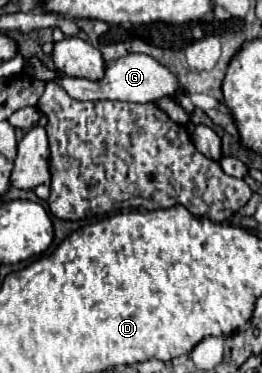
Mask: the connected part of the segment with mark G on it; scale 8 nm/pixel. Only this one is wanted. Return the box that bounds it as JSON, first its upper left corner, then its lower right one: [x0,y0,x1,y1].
[23,53,179,103]

